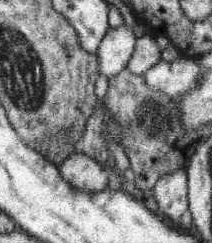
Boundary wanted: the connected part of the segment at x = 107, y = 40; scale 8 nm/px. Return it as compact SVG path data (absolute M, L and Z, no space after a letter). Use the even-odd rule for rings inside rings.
M123 25L122 28L110 28L103 37L95 55L99 58L99 73L108 79L127 67L135 50L137 37L134 30Z

